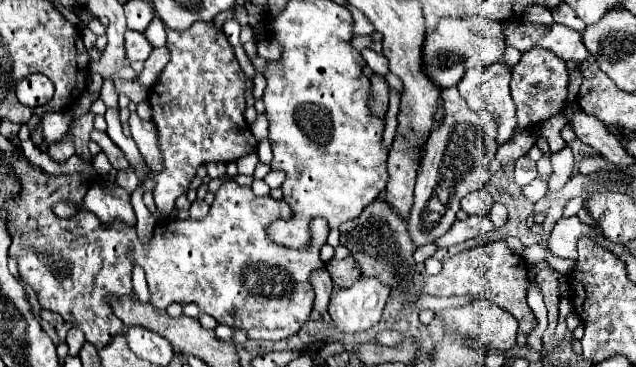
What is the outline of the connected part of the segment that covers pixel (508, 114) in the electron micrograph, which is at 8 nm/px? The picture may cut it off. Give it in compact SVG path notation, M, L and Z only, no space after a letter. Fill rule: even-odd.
M506 46L506 66L492 66L488 72L486 68L472 68L458 82L458 90L472 110L486 110L494 114L498 122L498 144L504 144L516 130L516 104L510 96L510 68L520 60L520 56L522 54L518 50Z

